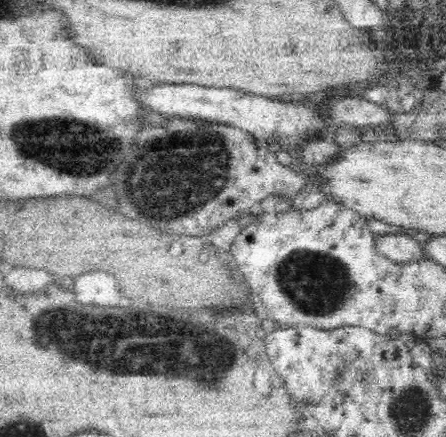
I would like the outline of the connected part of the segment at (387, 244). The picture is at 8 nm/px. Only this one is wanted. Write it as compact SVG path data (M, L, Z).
M384 233L376 235L375 242L378 250L393 262L412 262L428 259L426 248L413 236L399 233Z

